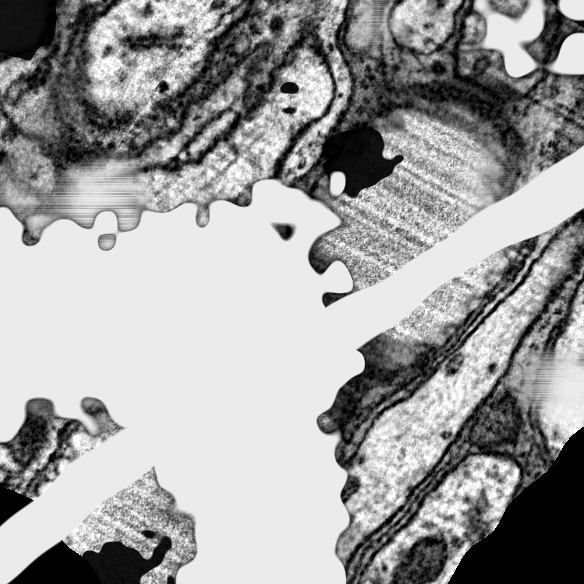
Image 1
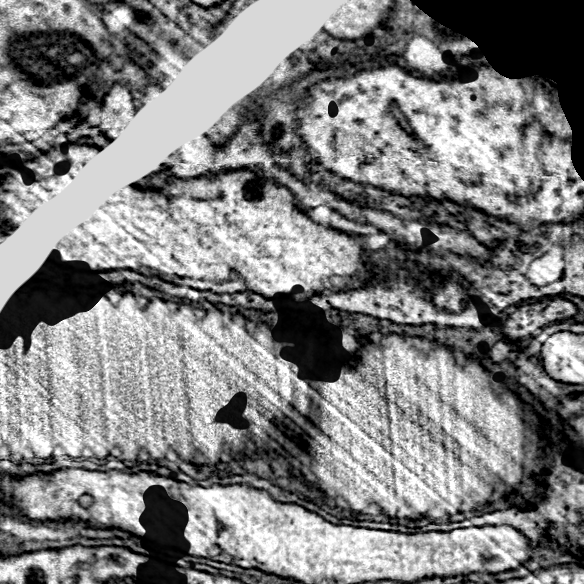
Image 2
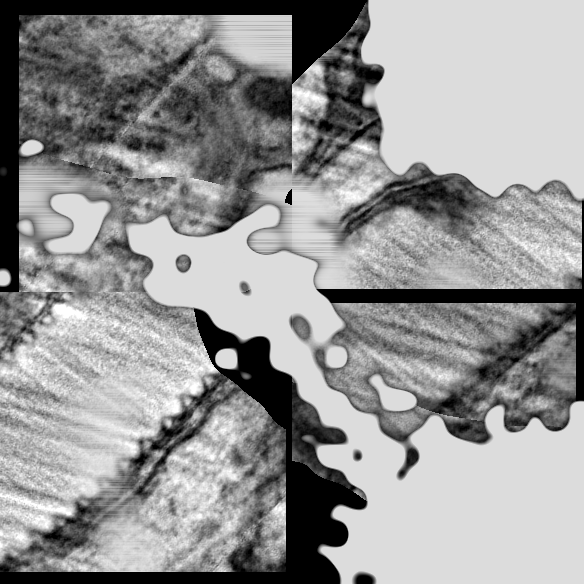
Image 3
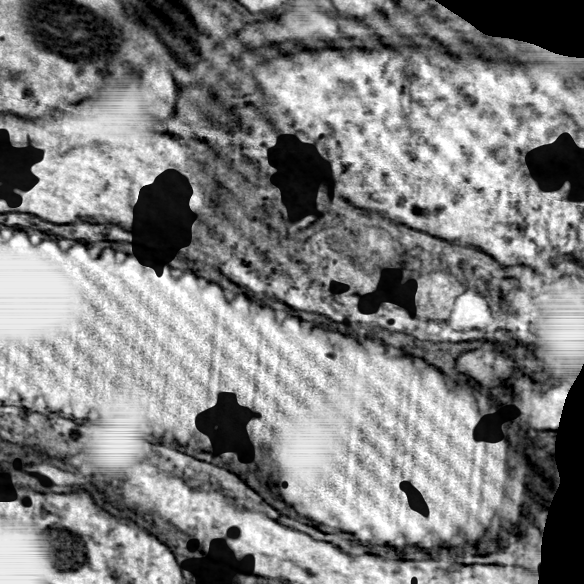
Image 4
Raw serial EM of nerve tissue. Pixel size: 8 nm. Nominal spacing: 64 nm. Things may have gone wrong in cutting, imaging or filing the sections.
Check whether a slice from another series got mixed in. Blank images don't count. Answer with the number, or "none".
none

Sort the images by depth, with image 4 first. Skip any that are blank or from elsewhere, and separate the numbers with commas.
4, 3, 2, 1

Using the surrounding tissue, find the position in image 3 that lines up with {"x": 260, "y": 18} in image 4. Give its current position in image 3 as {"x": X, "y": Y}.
{"x": 255, "y": 175}

